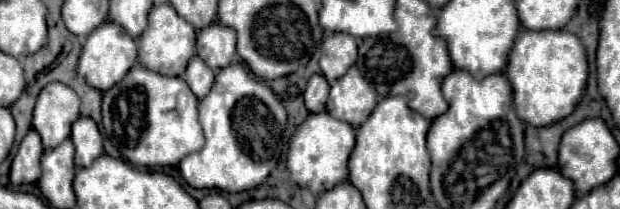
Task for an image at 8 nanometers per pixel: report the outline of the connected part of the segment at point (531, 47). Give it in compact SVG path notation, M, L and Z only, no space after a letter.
M524 30L508 56L506 76L514 90L518 118L530 126L550 126L572 114L588 80L586 50L578 36L566 30Z

